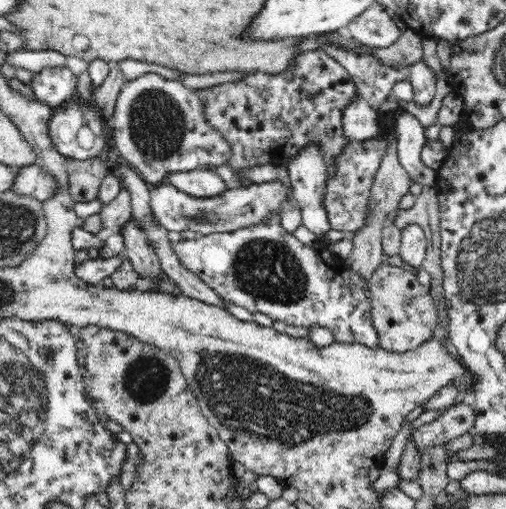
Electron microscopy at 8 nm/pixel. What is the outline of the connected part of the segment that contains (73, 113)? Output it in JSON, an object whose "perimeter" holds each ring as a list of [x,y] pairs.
{"perimeter":[[[77,90],[54,110],[48,124],[48,135],[55,151],[65,159],[83,161],[94,157],[104,157],[112,150],[111,119],[108,122],[105,121],[103,110],[97,105],[94,97],[86,103],[81,103]]]}

